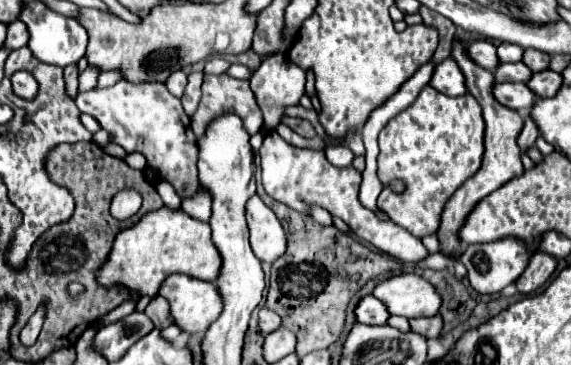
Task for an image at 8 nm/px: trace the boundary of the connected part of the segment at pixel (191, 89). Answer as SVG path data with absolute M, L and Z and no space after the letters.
M192 73L192 75L188 75L188 85L186 85L186 91L182 95L182 105L184 105L184 111L186 111L188 117L192 117L194 111L198 109L198 105L200 105L202 77L204 77L204 73Z

